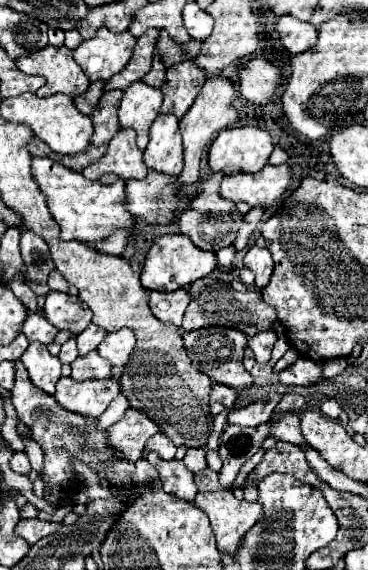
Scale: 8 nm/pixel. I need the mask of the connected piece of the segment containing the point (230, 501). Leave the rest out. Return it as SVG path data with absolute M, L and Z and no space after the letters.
M210 467L204 469L204 471L198 471L194 475L194 481L198 485L198 495L194 499L194 505L200 507L208 519L210 519L210 525L212 525L212 531L216 535L216 543L218 543L218 549L222 553L232 553L236 551L236 547L240 545L244 533L260 519L260 511L262 511L262 505L260 503L248 503L246 499L236 499L234 493L230 489L224 489L220 483L218 483L218 473L212 471Z

